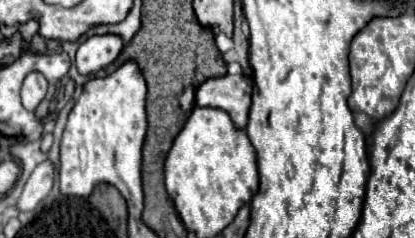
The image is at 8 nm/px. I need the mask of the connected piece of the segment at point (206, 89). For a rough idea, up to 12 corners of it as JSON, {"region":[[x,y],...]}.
{"region":[[225,74],[203,82],[197,106],[229,112],[245,128],[253,78]]}

